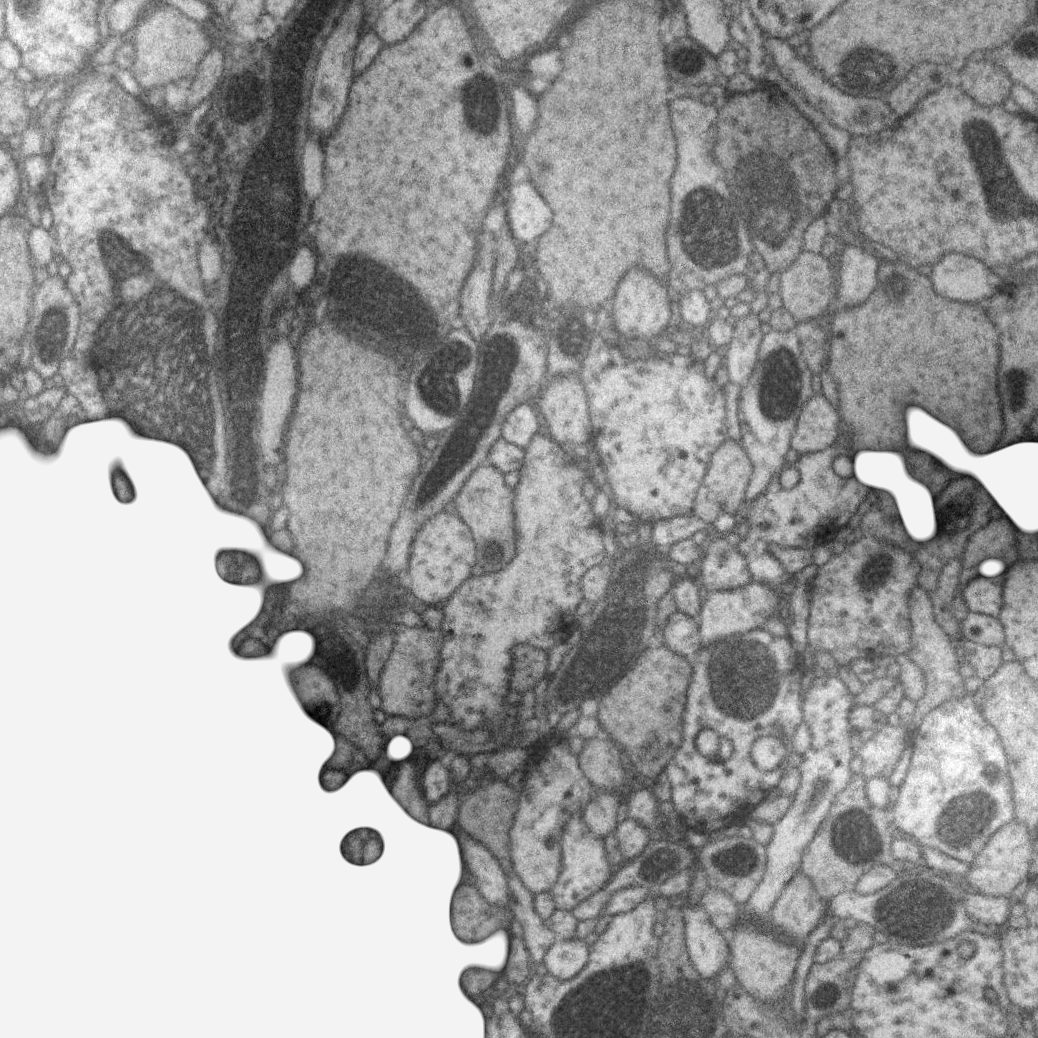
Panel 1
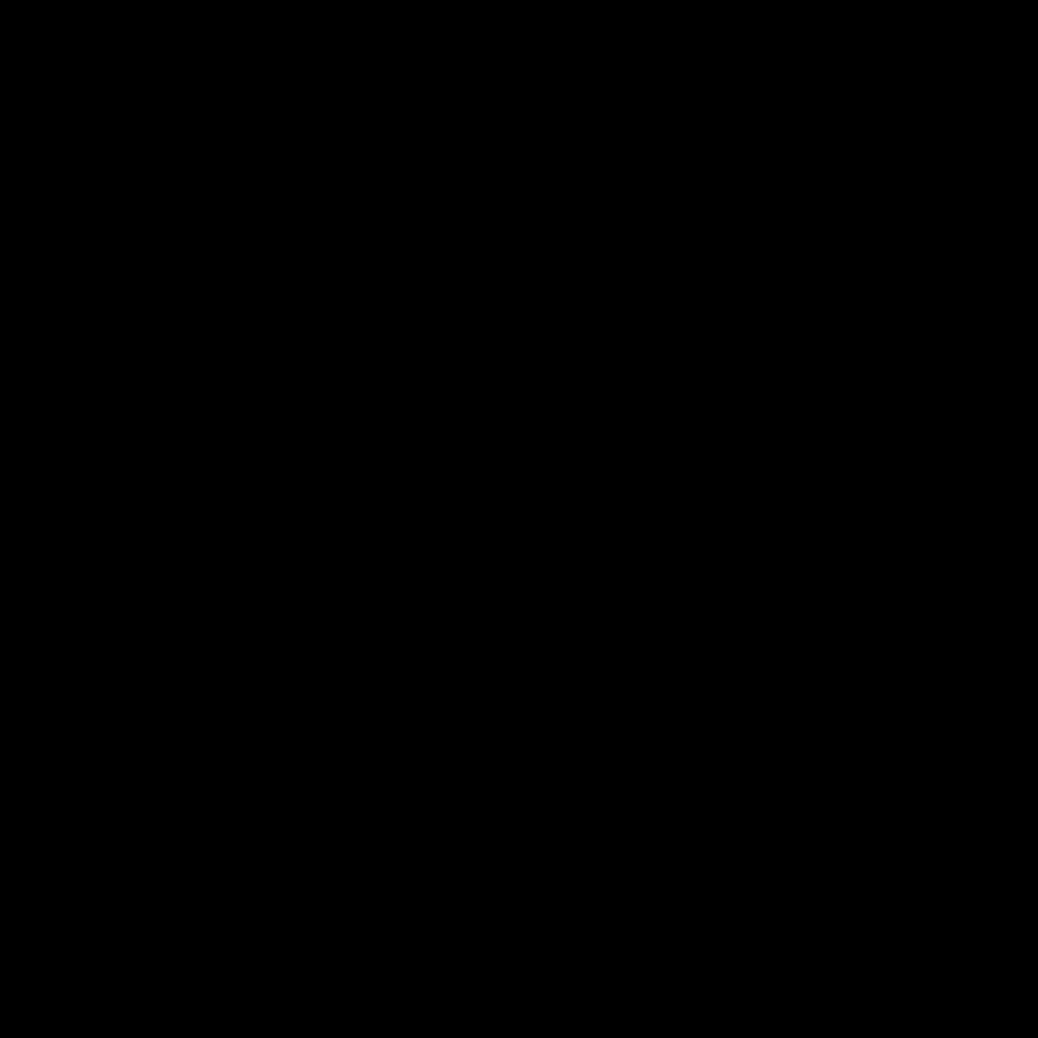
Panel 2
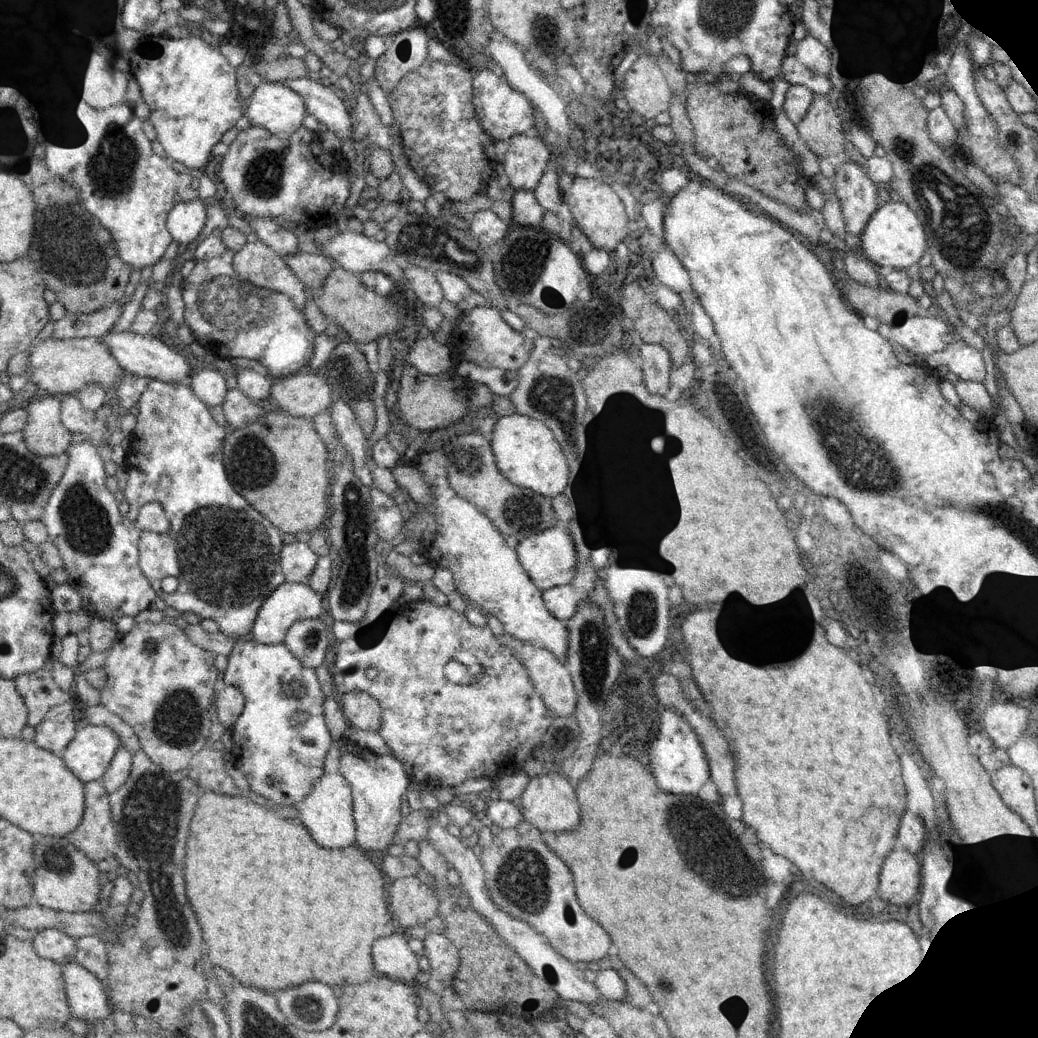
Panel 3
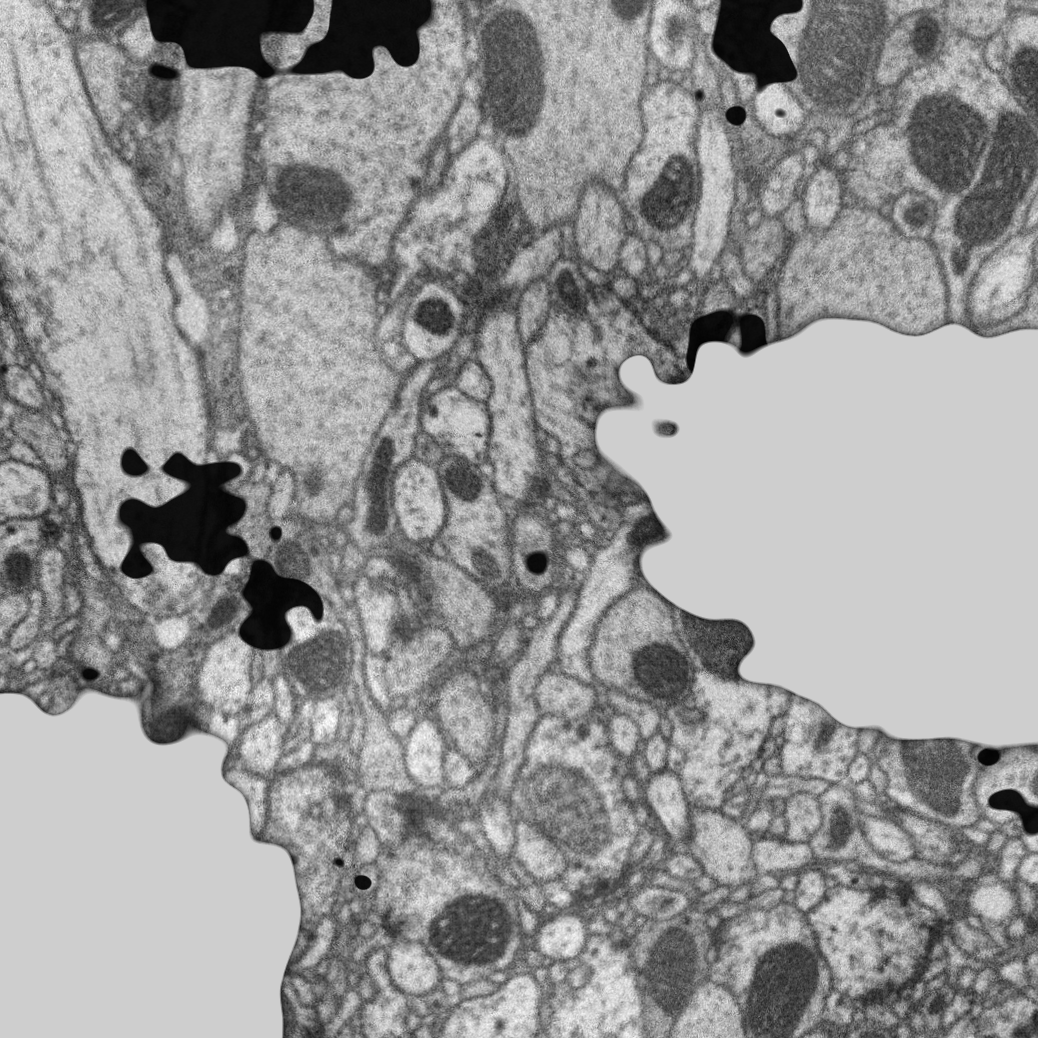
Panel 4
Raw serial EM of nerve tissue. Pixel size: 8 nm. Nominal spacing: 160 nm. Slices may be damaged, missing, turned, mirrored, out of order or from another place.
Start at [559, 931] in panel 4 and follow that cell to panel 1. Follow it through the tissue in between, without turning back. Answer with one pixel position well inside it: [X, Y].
[564, 959]

